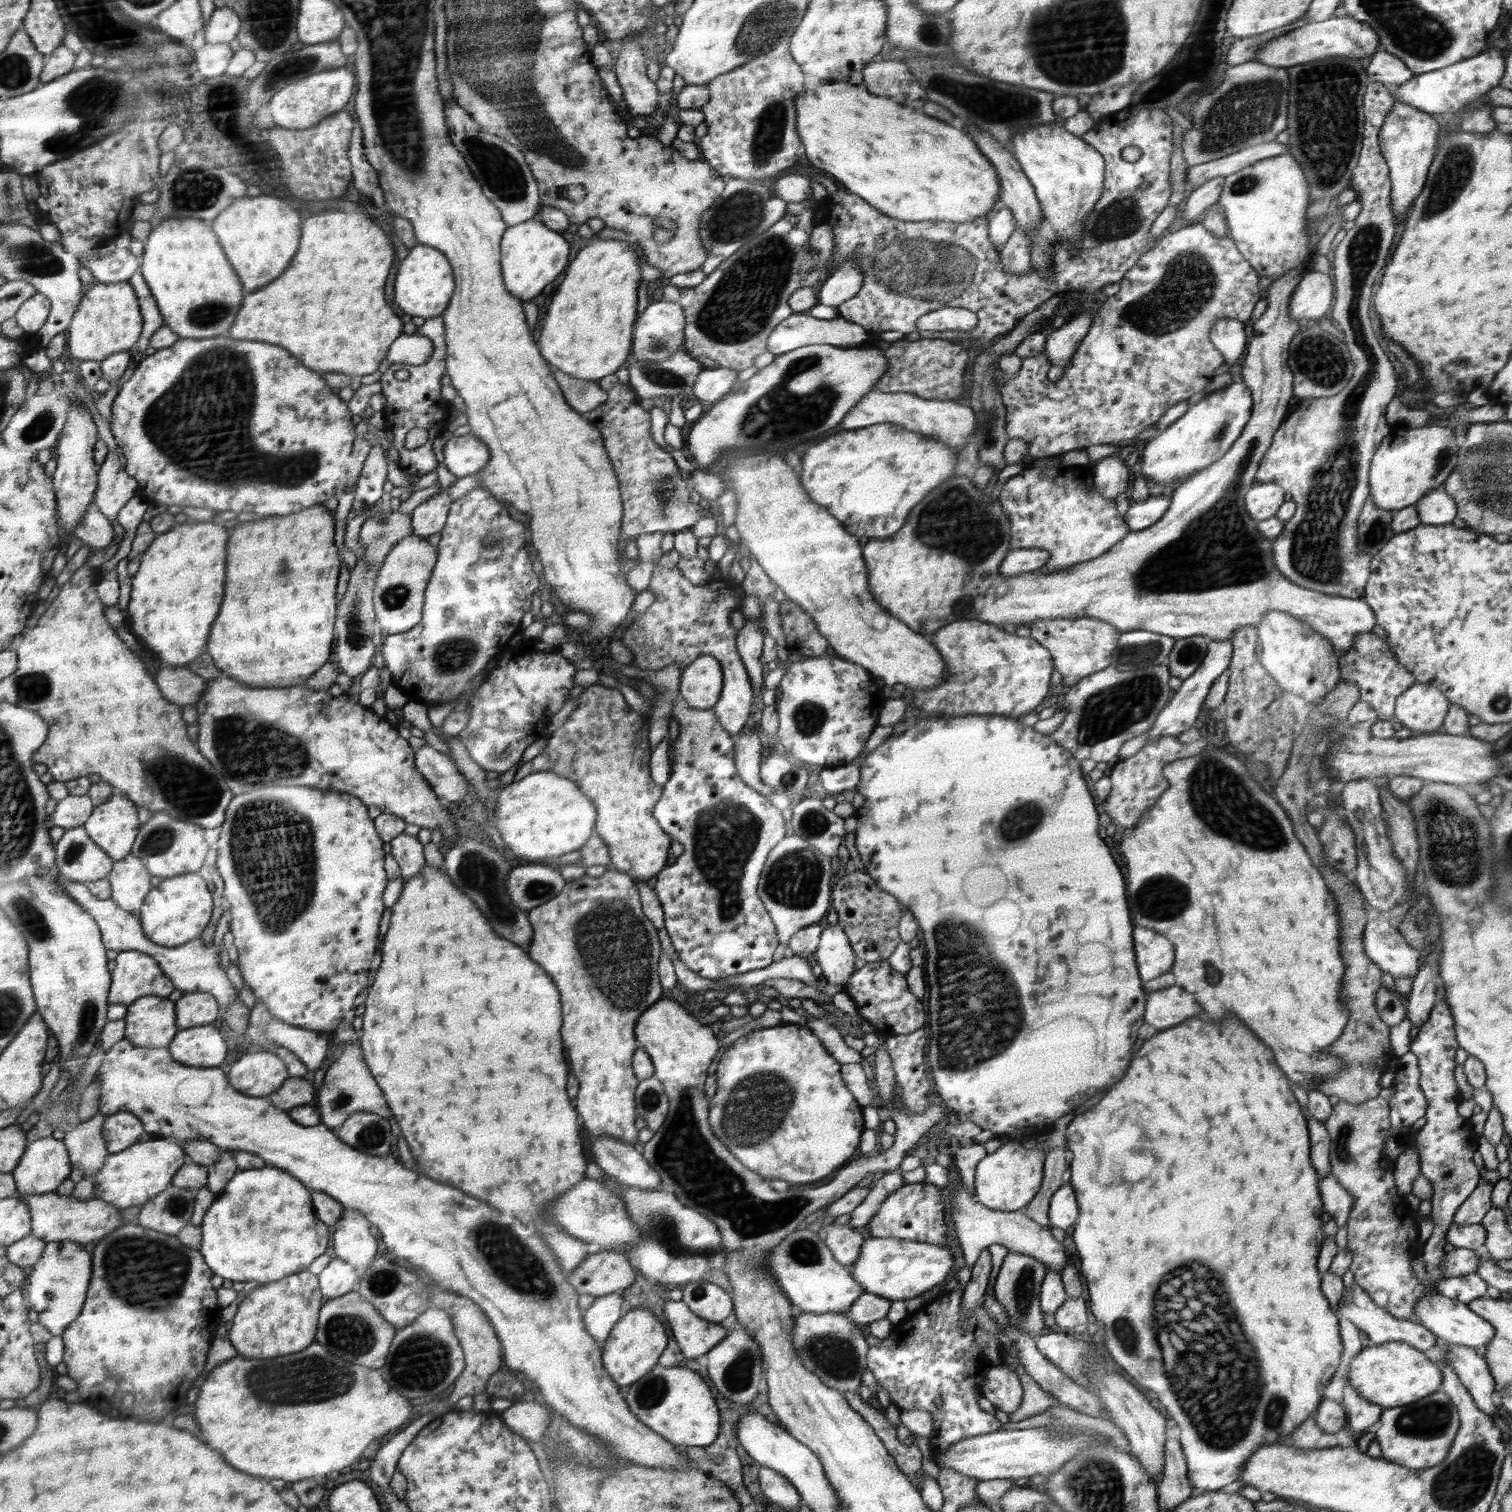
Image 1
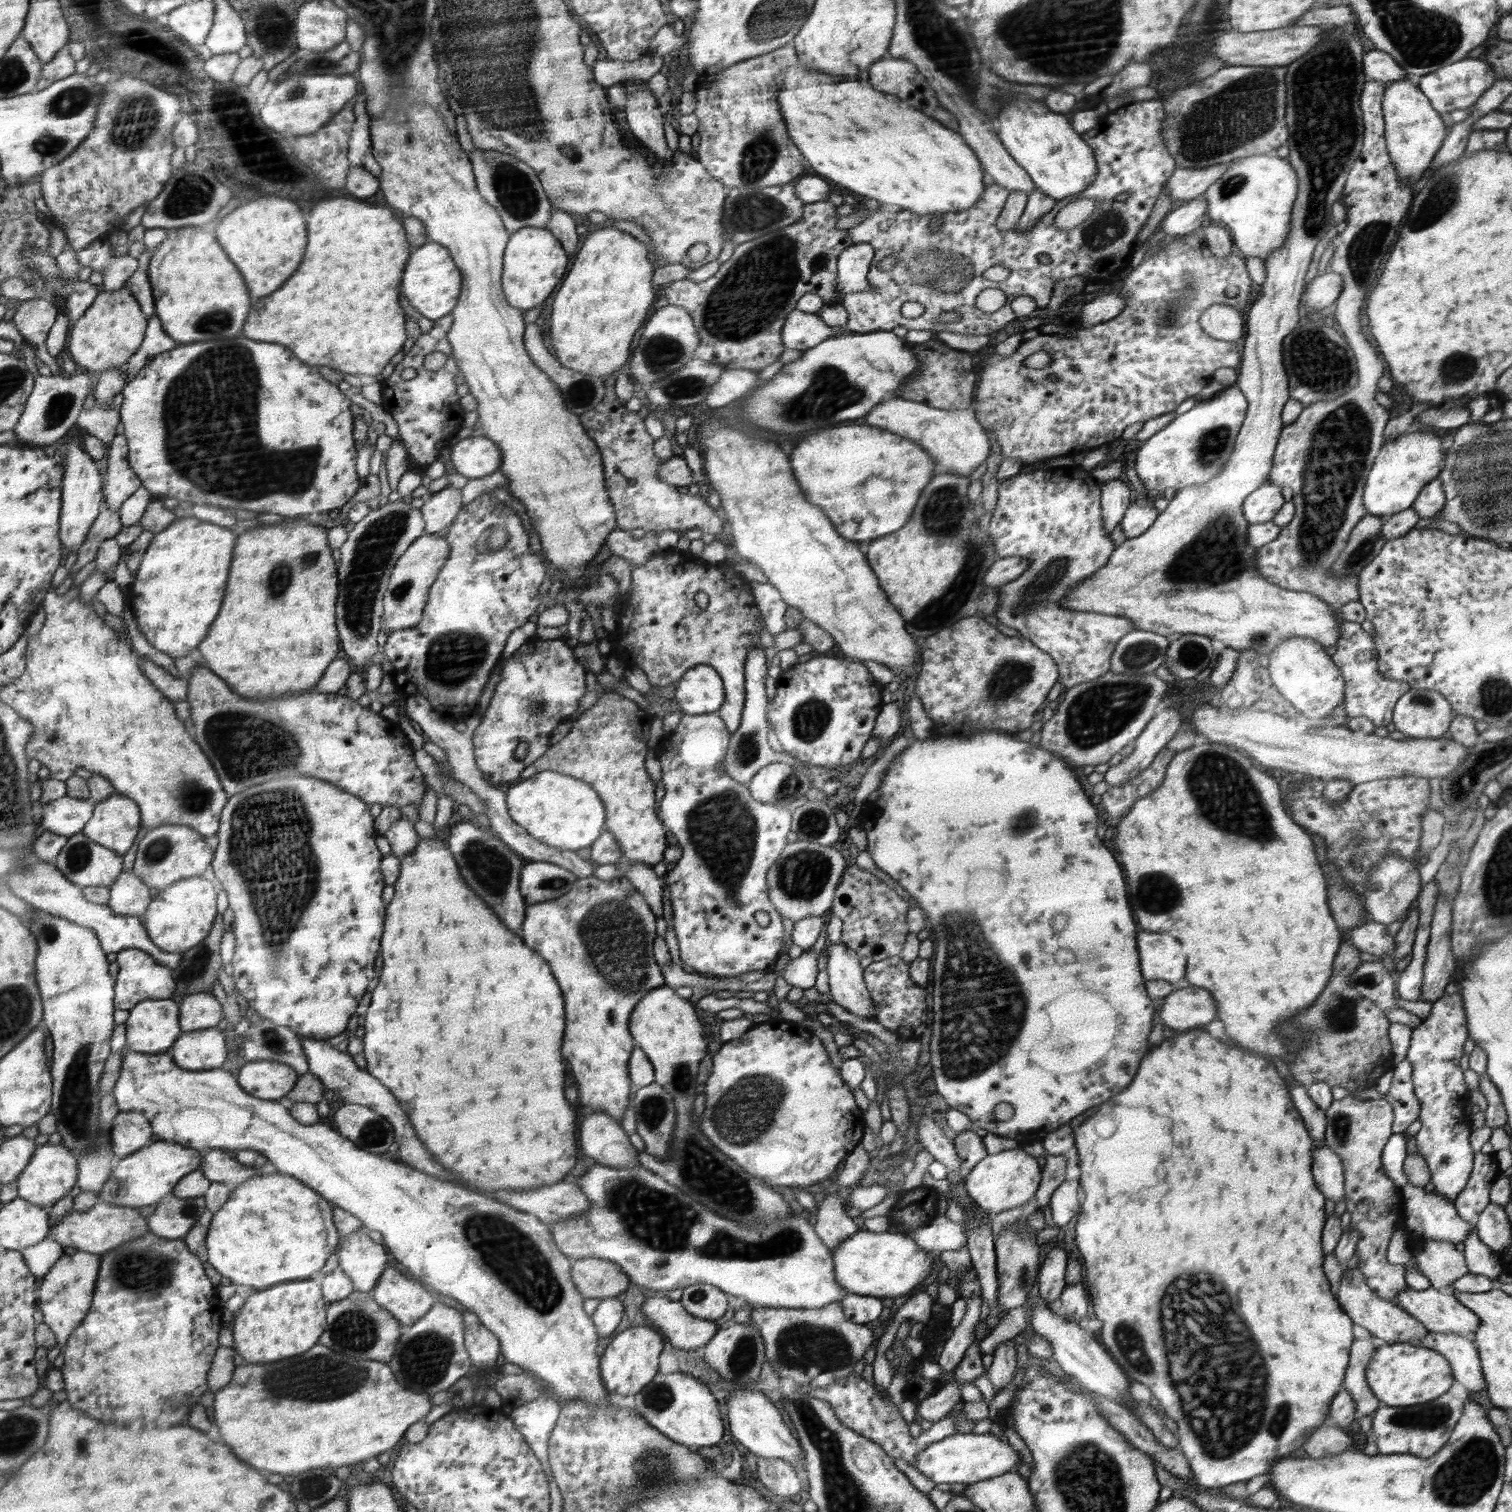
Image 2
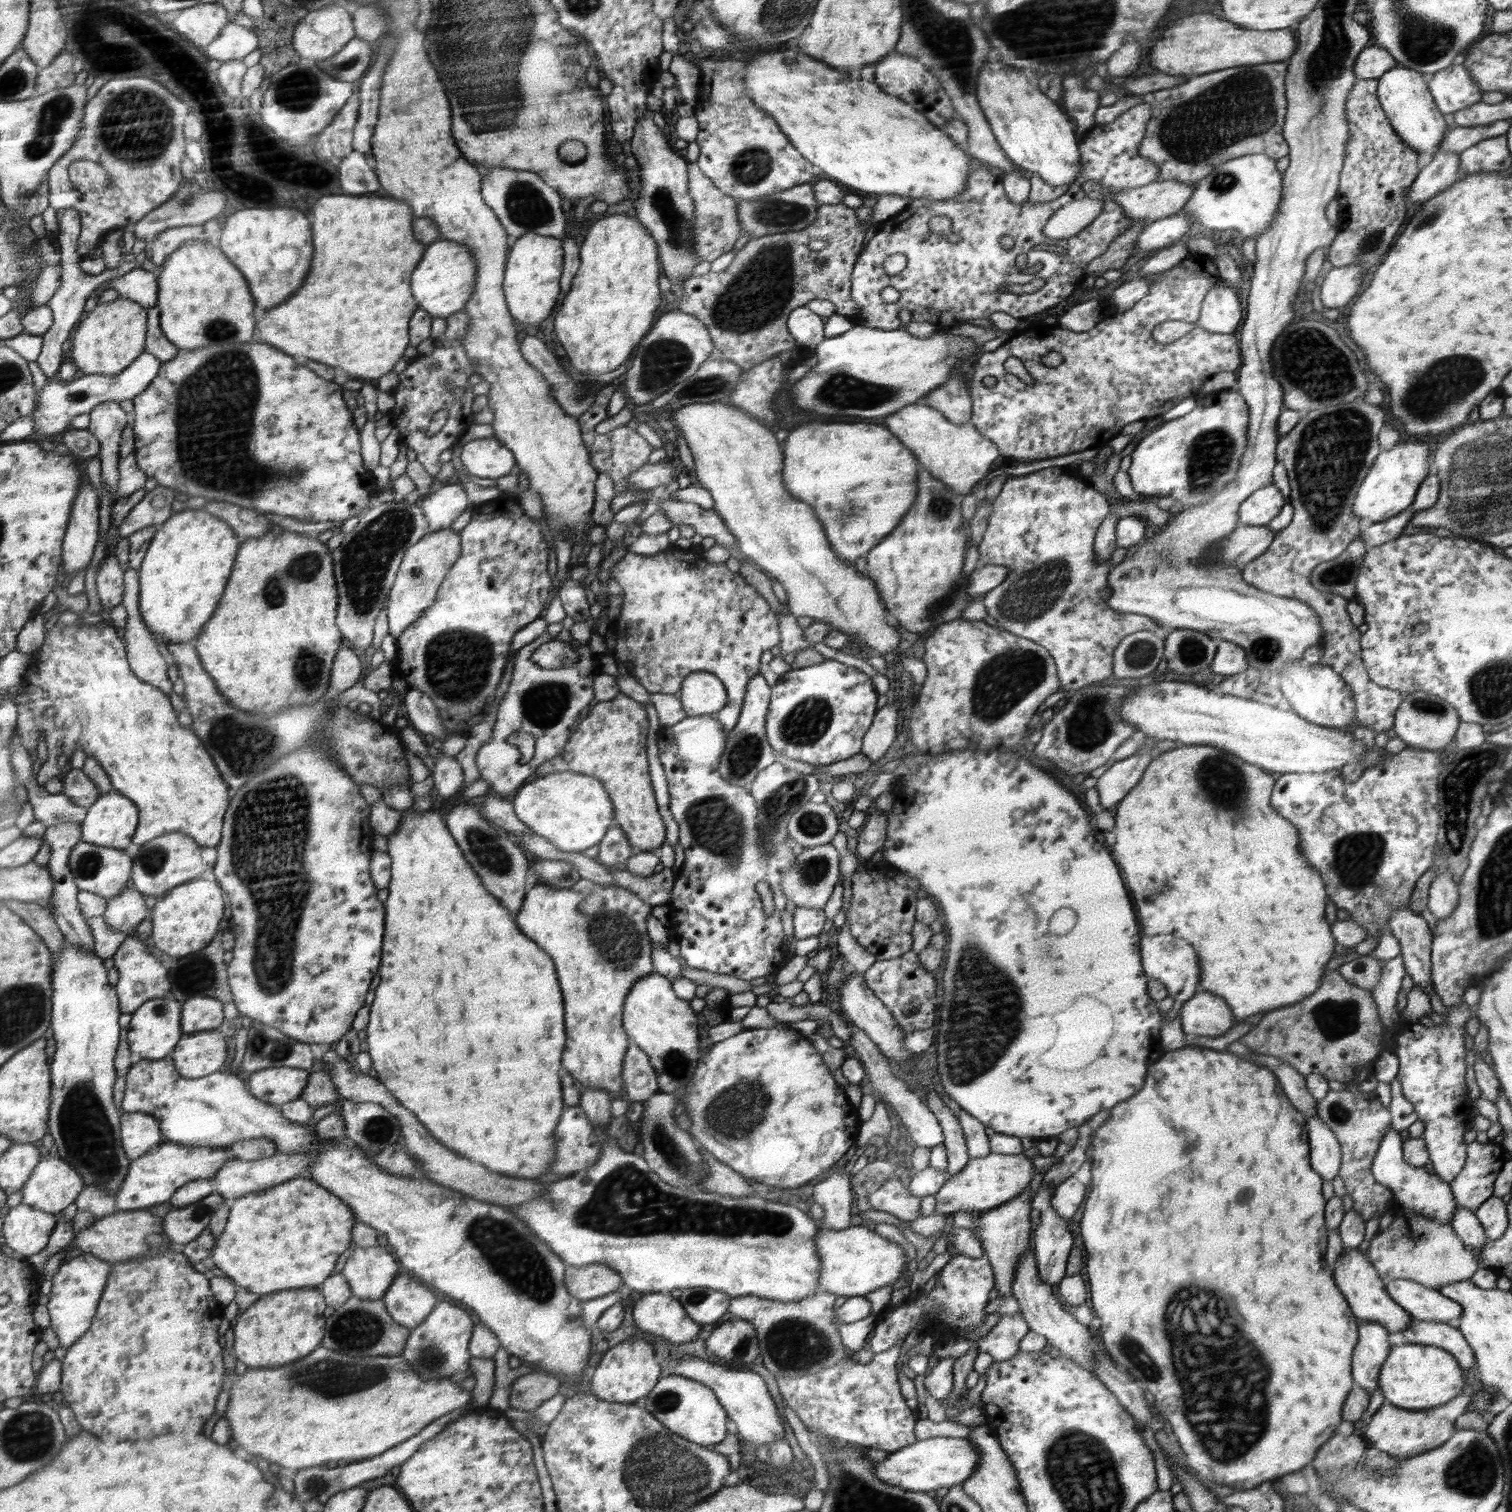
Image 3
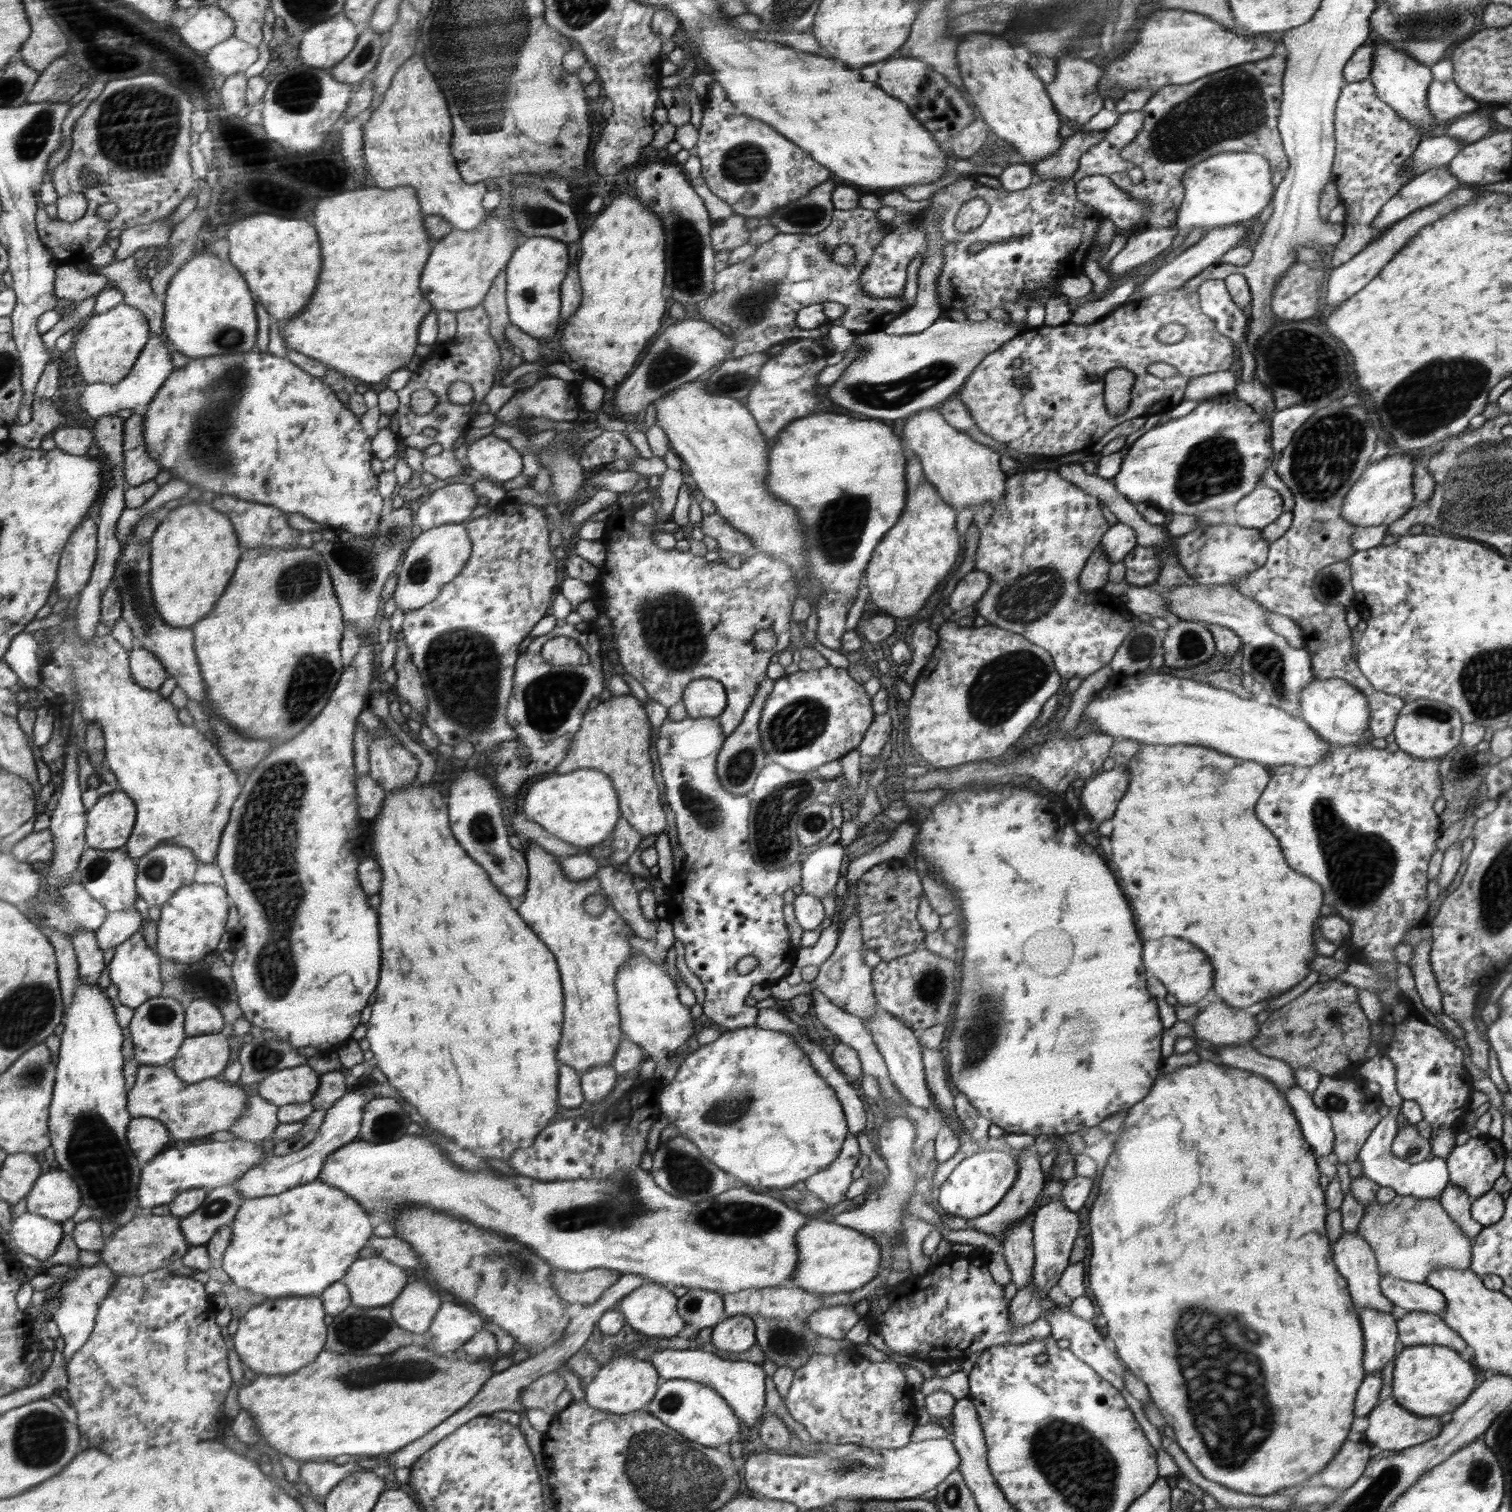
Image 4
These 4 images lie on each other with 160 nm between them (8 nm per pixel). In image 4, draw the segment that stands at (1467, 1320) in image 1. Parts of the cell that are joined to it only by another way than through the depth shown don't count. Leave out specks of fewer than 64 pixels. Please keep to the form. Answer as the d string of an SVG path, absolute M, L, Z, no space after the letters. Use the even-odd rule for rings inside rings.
M1381 1275L1379 1287L1399 1313L1428 1311L1441 1316L1447 1305L1444 1295L1425 1283L1413 1283L1394 1275Z

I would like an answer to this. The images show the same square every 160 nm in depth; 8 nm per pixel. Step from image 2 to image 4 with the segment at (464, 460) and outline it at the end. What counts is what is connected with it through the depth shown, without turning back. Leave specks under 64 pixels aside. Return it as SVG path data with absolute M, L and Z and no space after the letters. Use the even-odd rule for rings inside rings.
M494 434L485 435L468 447L466 455L472 476L480 475L490 481L506 482L522 474L520 454Z

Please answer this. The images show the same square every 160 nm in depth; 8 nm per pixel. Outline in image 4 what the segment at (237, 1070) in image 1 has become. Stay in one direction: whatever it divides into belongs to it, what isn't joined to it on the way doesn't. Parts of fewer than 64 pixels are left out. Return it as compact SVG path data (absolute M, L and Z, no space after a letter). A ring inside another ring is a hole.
M307 1064L273 1072L252 1092L279 1107L307 1103L319 1089L320 1075Z

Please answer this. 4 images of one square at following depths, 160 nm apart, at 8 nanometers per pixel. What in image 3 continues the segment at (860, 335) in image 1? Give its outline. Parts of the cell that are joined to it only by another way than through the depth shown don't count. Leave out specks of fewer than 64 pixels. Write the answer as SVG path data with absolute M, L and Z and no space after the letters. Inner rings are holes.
M798 307L787 317L787 327L796 339L796 346L808 347L813 351L825 339L825 318L808 307Z

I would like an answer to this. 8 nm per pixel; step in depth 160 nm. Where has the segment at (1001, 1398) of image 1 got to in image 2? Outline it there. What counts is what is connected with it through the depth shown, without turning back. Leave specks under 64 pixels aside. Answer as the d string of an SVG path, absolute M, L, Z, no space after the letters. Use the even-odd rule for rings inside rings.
M1014 1339L1001 1342L993 1352L993 1361L990 1369L986 1371L988 1378L993 1384L993 1388L998 1394L1004 1390L1018 1371L1016 1367L1016 1349L1014 1349Z

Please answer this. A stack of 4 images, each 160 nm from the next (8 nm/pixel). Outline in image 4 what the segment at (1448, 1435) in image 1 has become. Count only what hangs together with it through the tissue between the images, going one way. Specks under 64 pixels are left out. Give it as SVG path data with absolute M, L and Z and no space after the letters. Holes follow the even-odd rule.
M1390 1396L1384 1401L1380 1401L1367 1416L1369 1419L1369 1428L1366 1430L1364 1442L1373 1447L1375 1451L1400 1451L1408 1447L1416 1447L1424 1442L1434 1440L1436 1436L1440 1436L1444 1423L1440 1422L1440 1416L1420 1416L1416 1413L1406 1410L1400 1406L1394 1397Z

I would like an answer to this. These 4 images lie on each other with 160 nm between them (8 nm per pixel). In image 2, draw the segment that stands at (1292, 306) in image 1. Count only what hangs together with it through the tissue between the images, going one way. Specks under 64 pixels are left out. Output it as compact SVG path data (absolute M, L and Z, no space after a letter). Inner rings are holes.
M1327 270L1326 273L1315 277L1310 285L1306 285L1306 293L1301 301L1305 303L1304 306L1308 311L1311 311L1312 308L1327 310L1327 308L1334 306L1342 289L1341 276L1337 272Z

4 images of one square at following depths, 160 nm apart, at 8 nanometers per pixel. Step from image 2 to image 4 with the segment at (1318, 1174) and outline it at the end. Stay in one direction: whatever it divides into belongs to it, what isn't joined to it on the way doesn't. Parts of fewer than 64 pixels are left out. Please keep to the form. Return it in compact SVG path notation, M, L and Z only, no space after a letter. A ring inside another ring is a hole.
M1294 1086L1290 1092L1285 1092L1283 1095L1293 1108L1303 1137L1314 1149L1316 1158L1330 1156L1333 1152L1335 1134L1328 1114L1315 1105L1310 1093L1298 1086Z

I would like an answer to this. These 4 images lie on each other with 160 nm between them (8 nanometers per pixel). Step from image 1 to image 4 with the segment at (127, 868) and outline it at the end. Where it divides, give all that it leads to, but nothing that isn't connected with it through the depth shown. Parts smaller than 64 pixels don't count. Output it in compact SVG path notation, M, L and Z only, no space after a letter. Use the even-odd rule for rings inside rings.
M134 906L116 912L110 911L106 922L98 931L100 948L110 950L120 947L140 932L143 924L144 918Z

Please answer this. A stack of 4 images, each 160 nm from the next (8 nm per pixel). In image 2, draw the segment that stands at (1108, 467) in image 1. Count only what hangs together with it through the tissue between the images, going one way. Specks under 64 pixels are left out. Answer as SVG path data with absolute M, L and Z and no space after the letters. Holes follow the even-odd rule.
M1118 479L1104 482L1103 487L1103 516L1108 535L1116 529L1125 515L1126 509L1135 499L1135 492Z

